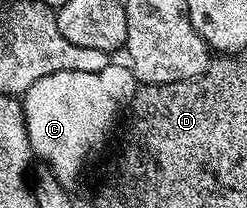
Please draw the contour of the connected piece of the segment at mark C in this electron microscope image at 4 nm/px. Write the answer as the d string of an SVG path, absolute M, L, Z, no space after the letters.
M108 62L105 70L82 72L58 72L43 76L33 82L21 96L21 123L27 133L27 140L31 143L31 151L36 157L40 156L48 164L50 175L57 177L68 190L74 189L74 184L79 180L79 171L83 168L83 159L91 148L94 140L103 140L115 115L124 111L125 105L135 95L137 81L130 67L123 68L115 62Z

